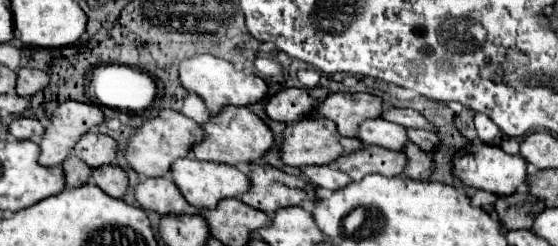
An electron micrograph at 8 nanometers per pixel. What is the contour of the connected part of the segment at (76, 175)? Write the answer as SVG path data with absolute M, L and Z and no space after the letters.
M70 155L62 167L66 173L66 185L70 185L70 187L82 187L84 183L88 183L92 179L92 169L74 155Z

